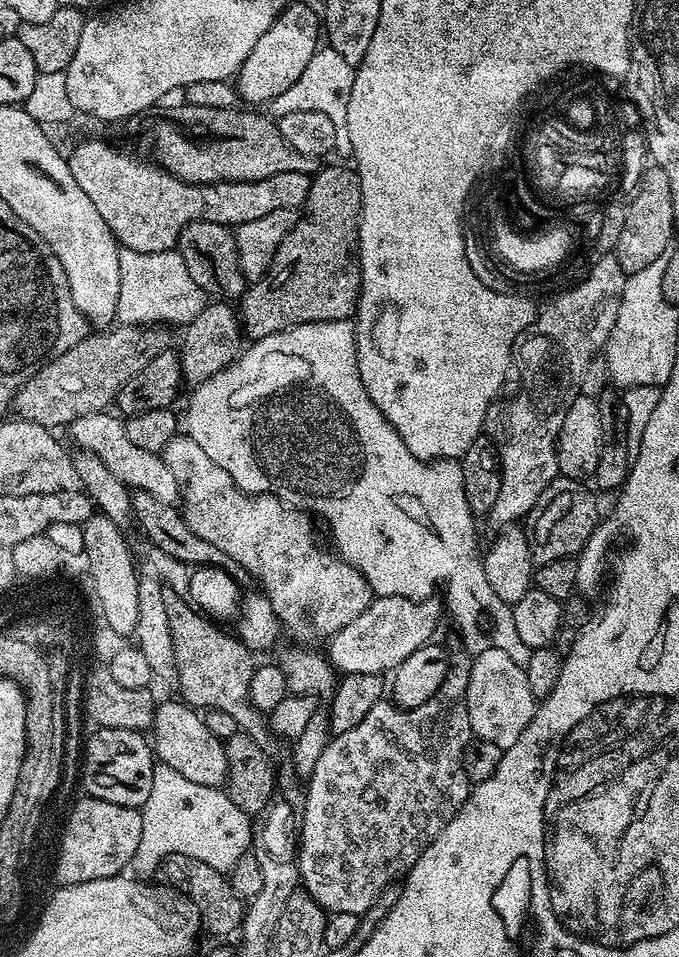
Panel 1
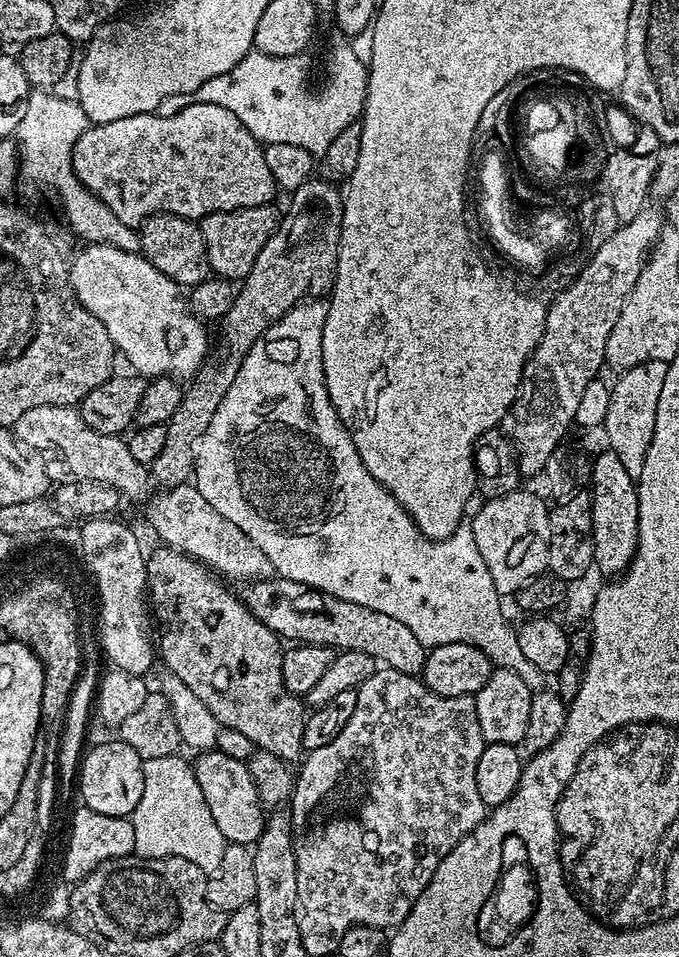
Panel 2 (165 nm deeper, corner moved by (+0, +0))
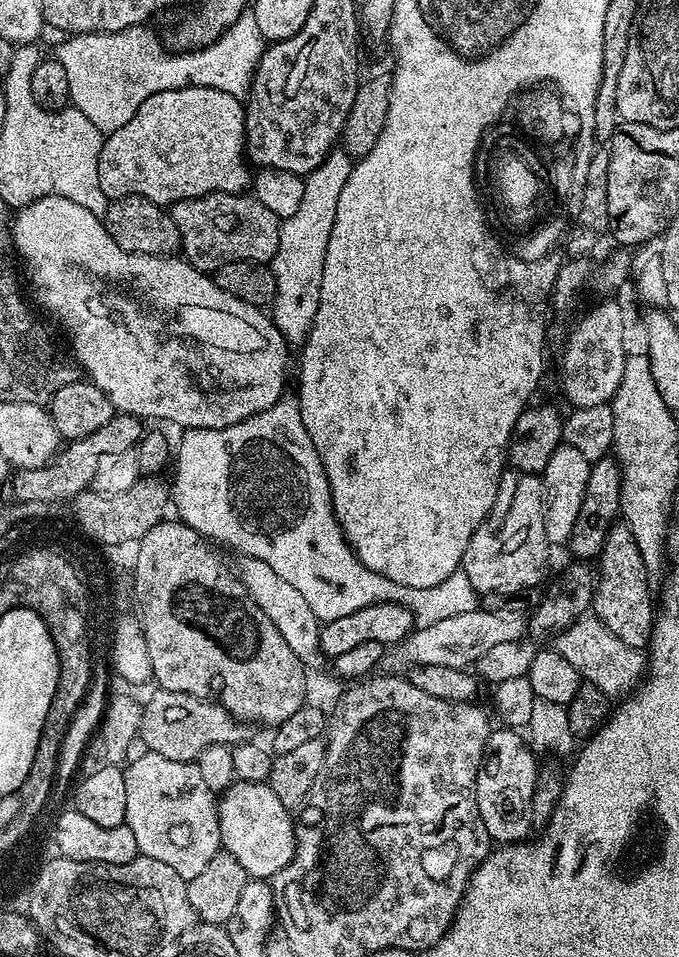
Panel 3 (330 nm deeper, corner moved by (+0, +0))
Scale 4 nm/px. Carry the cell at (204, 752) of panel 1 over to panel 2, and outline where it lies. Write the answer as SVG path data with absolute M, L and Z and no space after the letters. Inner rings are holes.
M218 751L201 752L195 757L192 769L202 786L202 798L210 806L210 815L218 830L222 830L225 841L230 844L255 845L263 832L266 819L265 809L258 798L258 790L248 773L248 765L238 758L226 758Z

